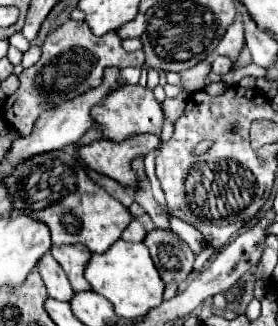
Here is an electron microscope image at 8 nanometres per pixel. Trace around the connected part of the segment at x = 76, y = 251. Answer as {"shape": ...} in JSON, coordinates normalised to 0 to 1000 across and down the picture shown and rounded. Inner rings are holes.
{"shape":[[[248,748],[248,755],[183,755],[176,767],[191,779],[191,791],[219,810],[219,822],[234,828],[248,865],[255,865],[255,883],[270,896],[313,896],[327,890],[320,865],[306,859],[299,834],[306,834],[306,816],[313,804],[327,798],[327,773],[291,755],[291,748]]]}

